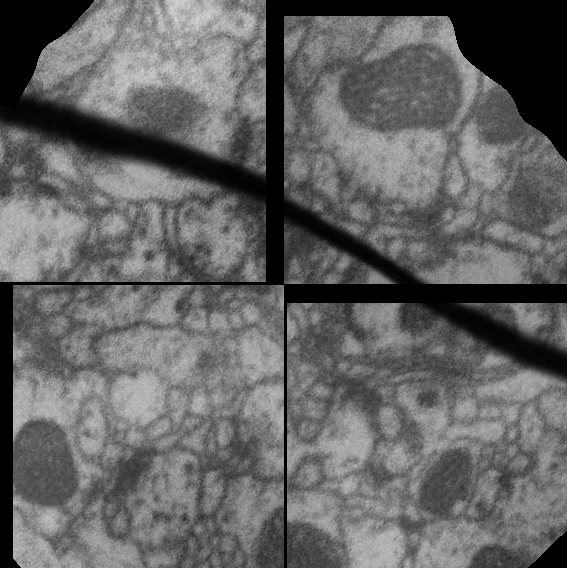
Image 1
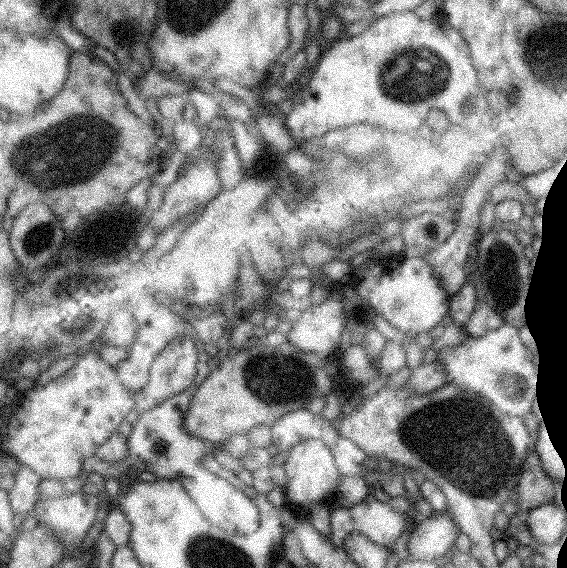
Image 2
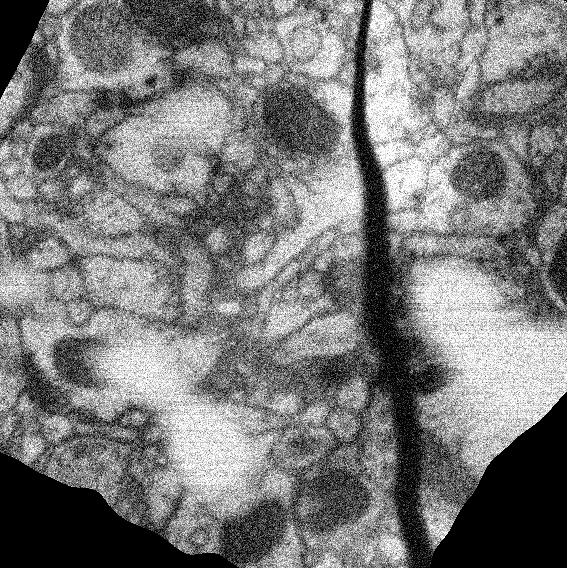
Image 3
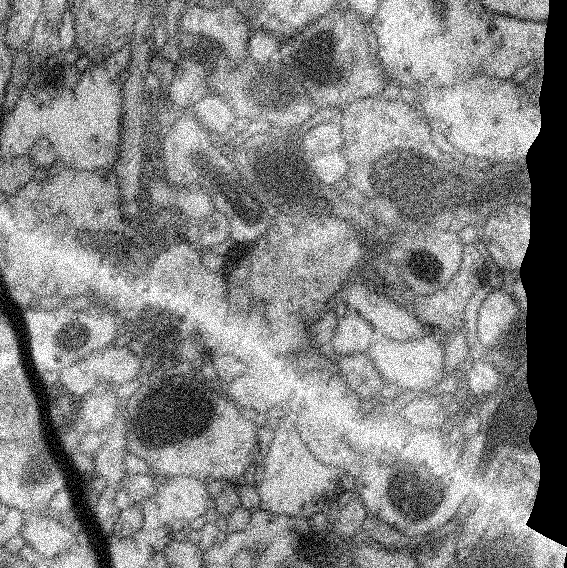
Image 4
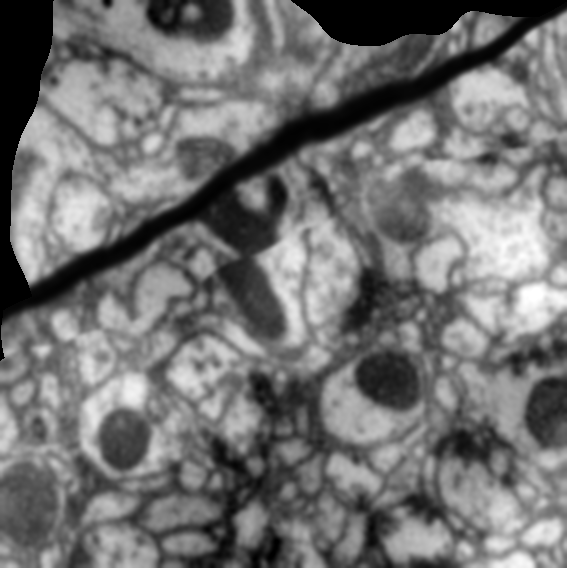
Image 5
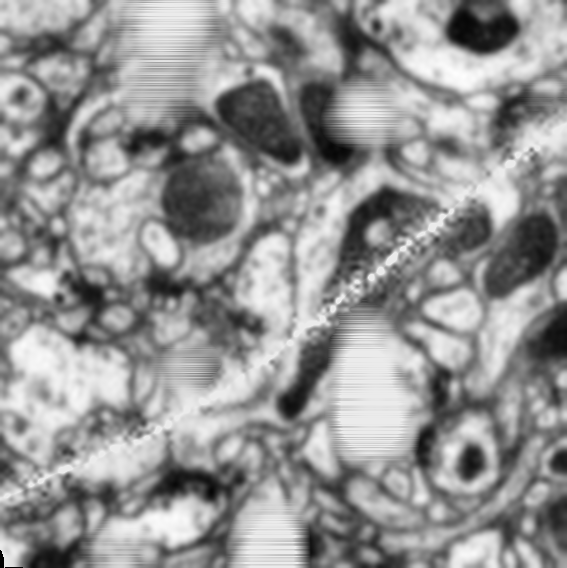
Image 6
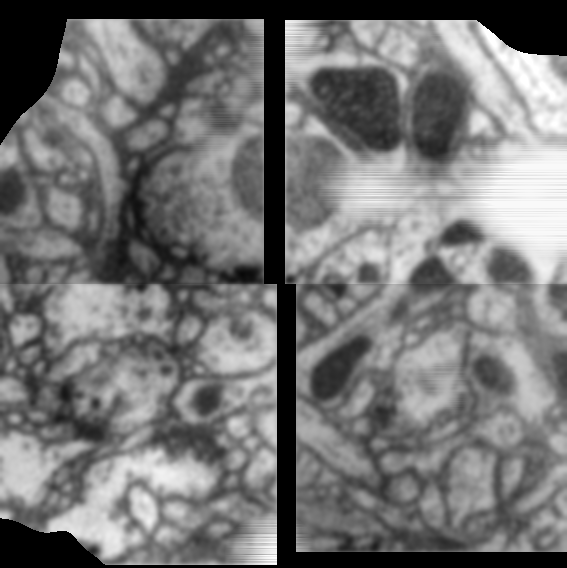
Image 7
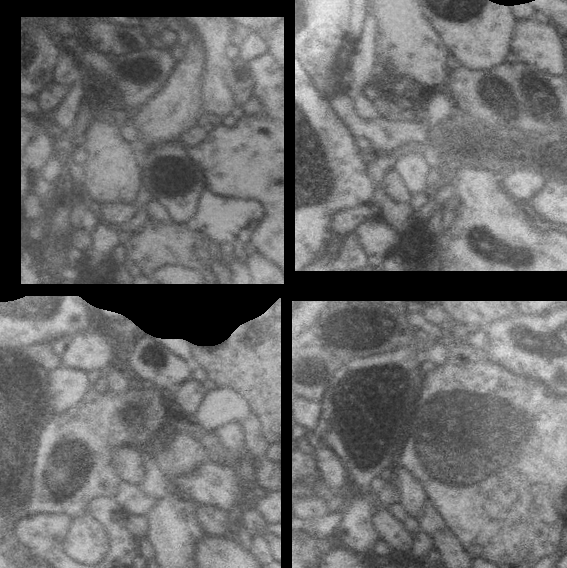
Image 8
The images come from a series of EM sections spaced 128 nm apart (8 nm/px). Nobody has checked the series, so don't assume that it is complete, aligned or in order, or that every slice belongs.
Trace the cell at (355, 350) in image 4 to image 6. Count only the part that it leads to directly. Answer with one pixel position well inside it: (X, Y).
(441, 275)

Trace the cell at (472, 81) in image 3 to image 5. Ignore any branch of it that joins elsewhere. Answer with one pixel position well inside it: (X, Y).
(191, 545)

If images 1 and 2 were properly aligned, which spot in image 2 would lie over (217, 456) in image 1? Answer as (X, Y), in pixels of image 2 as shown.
(329, 430)

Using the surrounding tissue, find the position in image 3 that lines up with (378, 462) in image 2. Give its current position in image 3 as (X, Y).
(250, 8)

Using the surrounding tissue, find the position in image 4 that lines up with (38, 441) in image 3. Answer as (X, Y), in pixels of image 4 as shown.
(58, 18)

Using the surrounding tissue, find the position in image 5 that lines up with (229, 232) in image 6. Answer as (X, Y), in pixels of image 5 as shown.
(370, 225)

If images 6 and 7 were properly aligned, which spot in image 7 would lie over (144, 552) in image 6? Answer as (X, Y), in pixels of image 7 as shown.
(129, 499)

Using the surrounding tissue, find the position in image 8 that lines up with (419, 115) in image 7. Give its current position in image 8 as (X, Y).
(373, 343)

